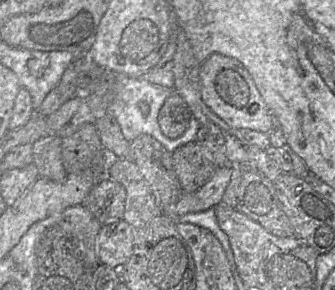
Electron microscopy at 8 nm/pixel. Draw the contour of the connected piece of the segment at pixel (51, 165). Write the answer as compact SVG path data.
M49 135L32 144L33 164L39 177L55 182L61 182L66 178L67 172L62 164L61 141L60 137Z

